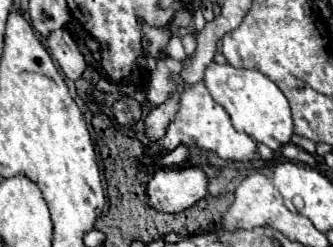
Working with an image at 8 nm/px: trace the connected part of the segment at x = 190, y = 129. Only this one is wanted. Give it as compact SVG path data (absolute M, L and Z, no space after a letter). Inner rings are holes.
M200 82L196 86L190 86L190 88L184 88L180 110L178 110L174 122L168 126L166 136L158 140L158 154L162 150L170 152L180 144L186 144L188 148L200 146L204 150L210 150L210 152L218 154L224 160L234 160L234 162L250 162L250 160L256 160L260 156L256 140L252 140L250 136L234 130L228 112L212 100L204 82Z

